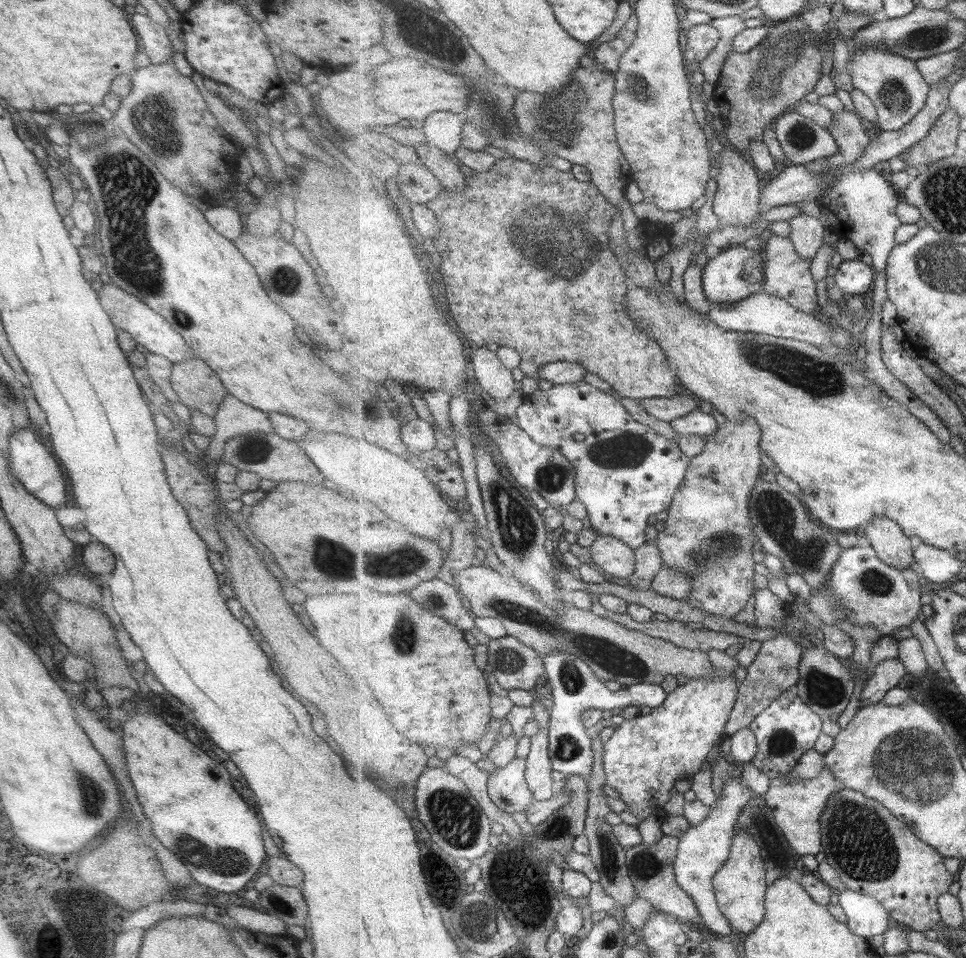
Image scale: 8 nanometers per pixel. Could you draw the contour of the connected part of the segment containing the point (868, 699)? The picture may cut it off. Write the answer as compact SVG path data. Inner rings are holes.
M900 658L883 661L881 665L873 667L874 674L863 688L860 707L881 703L885 696L896 687L903 676L907 674L907 667Z

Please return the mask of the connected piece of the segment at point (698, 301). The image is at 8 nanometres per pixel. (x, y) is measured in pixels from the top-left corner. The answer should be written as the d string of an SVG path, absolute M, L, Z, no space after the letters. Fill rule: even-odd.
M689 263L682 275L684 301L696 312L708 315L712 302L707 298L704 290L703 271L696 263Z

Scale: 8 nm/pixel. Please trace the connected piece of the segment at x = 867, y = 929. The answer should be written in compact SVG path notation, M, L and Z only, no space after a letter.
M851 889L836 892L849 918L851 932L868 940L871 936L884 935L894 925L890 912L875 897Z

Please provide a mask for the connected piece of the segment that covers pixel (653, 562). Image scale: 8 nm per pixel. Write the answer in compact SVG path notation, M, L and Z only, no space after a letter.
M647 542L635 549L636 570L634 576L629 578L635 590L646 591L652 589L653 580L664 568L664 559L659 545Z

